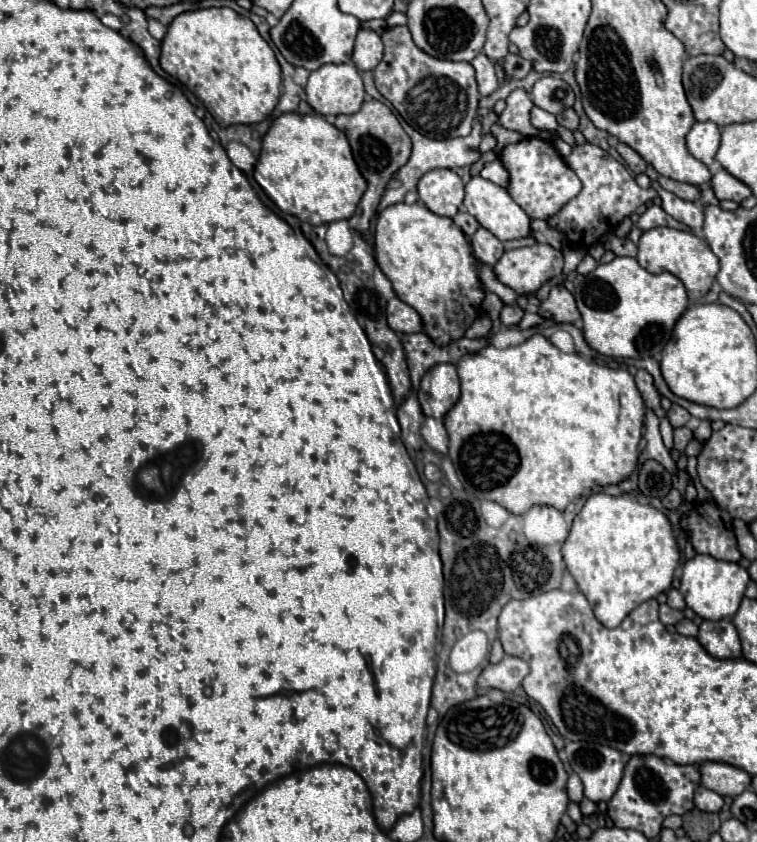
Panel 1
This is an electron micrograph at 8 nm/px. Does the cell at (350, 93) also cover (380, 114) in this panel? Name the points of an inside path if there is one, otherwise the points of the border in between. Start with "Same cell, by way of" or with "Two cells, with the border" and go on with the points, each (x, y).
Two cells, with the border (336, 116), (357, 113), (361, 109), (361, 106), (365, 103), (365, 100), (367, 98)

